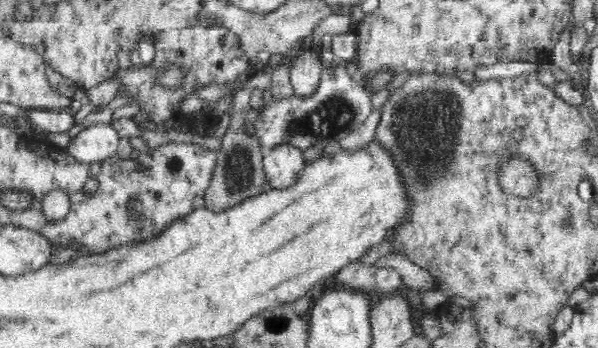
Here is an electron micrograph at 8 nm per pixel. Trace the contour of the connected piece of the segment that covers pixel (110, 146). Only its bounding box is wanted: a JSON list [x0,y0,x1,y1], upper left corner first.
[65,123,119,165]

